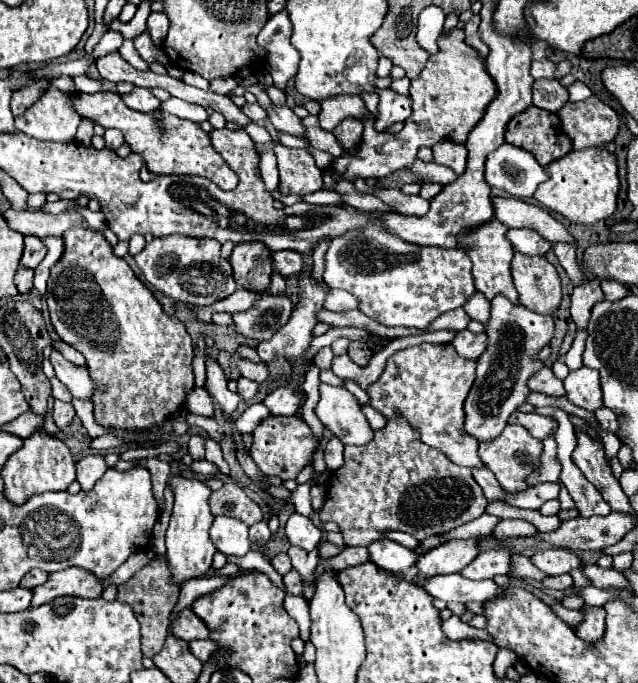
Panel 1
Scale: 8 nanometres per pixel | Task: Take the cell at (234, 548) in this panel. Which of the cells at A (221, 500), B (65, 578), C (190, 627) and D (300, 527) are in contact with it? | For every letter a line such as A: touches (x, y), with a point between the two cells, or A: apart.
A: touches (234, 518)
B: apart
C: apart
D: apart

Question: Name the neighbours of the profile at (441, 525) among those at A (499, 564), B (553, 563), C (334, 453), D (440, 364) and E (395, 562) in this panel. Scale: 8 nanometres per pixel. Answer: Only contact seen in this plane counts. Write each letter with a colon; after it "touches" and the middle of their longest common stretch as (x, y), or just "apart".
A: apart
B: apart
C: touches (343, 461)
D: touches (427, 444)
E: touches (374, 540)

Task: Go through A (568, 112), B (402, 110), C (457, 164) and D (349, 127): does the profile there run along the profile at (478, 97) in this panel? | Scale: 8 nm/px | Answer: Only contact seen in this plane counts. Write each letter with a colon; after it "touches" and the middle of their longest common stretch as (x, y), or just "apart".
A: apart
B: touches (410, 108)
C: touches (448, 140)
D: touches (362, 130)

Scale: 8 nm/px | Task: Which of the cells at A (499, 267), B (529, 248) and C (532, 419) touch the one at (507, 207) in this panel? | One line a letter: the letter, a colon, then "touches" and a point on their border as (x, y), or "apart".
A: touches (501, 222)
B: touches (532, 230)
C: apart

